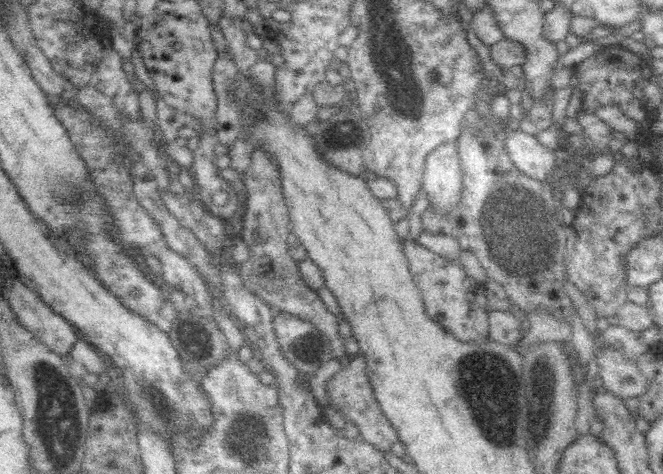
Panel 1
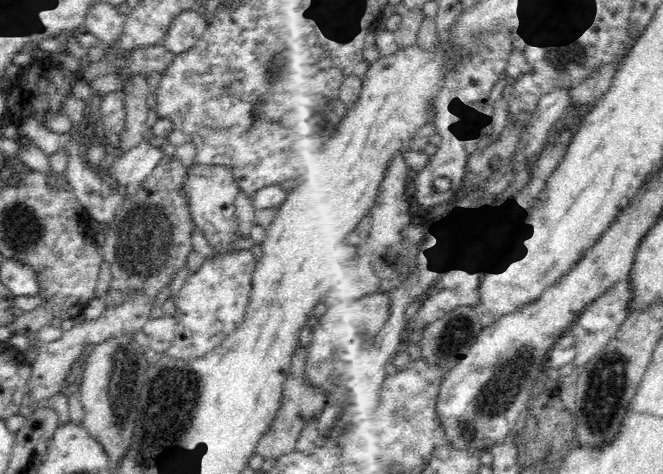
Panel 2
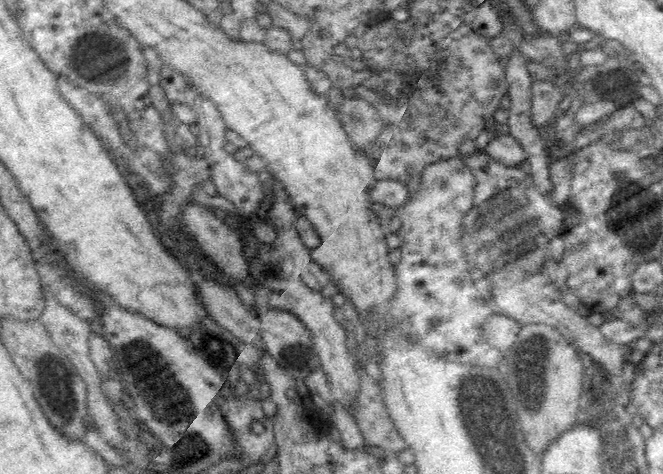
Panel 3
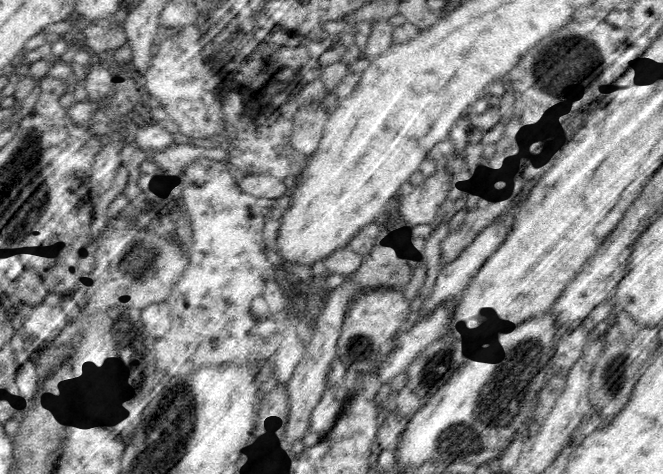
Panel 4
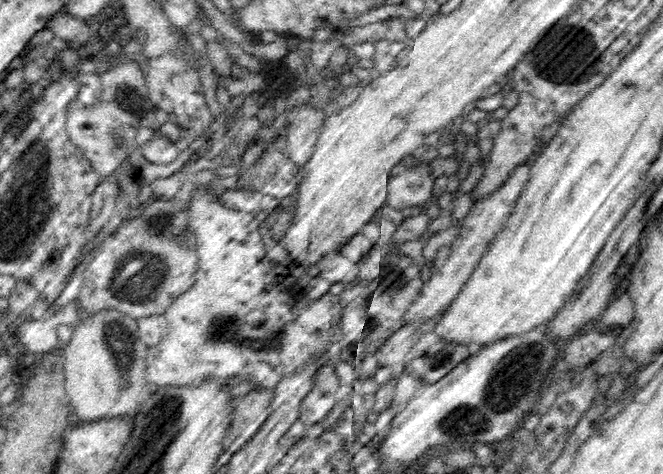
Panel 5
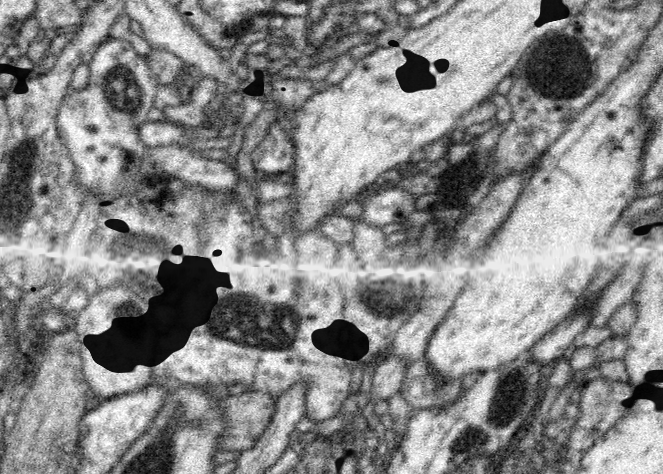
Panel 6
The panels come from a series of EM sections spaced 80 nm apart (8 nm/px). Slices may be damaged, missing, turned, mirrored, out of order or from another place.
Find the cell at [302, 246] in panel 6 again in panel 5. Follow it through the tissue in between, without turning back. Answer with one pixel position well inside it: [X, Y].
[335, 268]

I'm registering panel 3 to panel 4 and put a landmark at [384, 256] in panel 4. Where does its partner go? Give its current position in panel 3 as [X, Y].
[290, 247]

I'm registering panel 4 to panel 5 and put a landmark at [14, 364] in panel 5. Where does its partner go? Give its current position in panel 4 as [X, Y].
[24, 351]

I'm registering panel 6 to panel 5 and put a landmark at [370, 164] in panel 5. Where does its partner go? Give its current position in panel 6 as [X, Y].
[365, 146]

